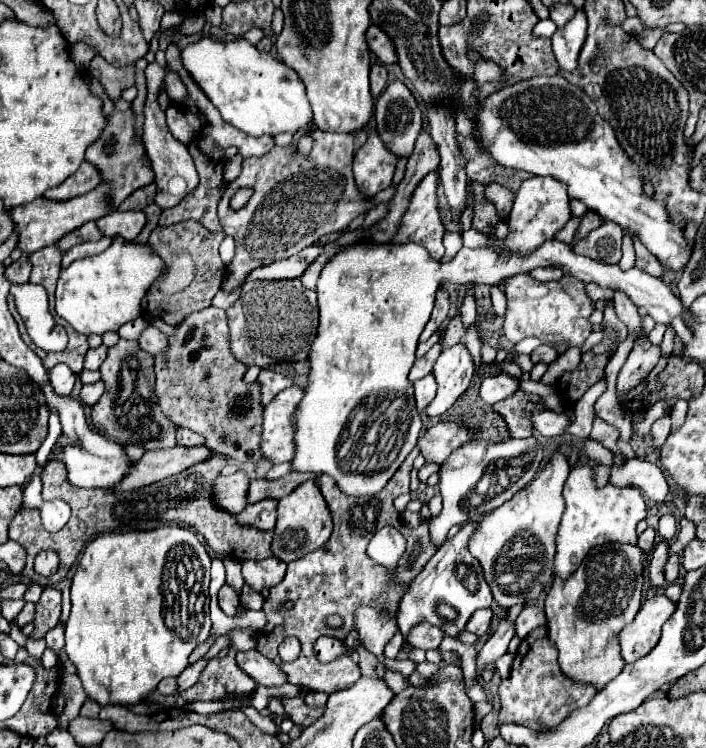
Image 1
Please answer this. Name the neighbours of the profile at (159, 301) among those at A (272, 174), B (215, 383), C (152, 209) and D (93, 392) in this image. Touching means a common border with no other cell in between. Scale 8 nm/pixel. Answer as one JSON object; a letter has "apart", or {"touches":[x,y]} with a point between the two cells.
{"A":{"touches":[223,277]},"B":{"touches":[193,313]},"C":{"touches":[152,231]},"D":"apart"}

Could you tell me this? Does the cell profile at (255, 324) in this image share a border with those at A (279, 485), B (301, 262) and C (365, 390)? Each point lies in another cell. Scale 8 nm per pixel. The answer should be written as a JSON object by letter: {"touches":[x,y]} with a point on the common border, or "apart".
{"A":"apart","B":{"touches":[273,279]},"C":{"touches":[318,324]}}

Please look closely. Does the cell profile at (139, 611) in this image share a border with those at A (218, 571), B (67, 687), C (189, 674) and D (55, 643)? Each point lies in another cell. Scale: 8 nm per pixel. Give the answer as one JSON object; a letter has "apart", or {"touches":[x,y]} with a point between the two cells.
{"A":{"touches":[209,578]},"B":{"touches":[81,684]},"C":{"touches":[182,670]},"D":{"touches":[64,636]}}

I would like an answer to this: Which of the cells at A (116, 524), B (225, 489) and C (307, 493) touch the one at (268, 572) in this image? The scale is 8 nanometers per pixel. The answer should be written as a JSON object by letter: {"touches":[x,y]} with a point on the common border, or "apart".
{"A":{"touches":[257,559]},"B":"apart","C":{"touches":[280,559]}}

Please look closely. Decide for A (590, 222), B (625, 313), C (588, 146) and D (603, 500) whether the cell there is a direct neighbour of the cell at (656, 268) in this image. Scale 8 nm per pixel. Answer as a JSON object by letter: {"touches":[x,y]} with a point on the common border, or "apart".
{"A":"apart","B":"apart","C":{"touches":[648,250]},"D":"apart"}

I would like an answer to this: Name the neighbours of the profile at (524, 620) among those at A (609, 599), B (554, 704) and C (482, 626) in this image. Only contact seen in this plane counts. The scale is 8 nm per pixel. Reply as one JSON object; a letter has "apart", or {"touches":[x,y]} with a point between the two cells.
{"A":{"touches":[546,616]},"B":{"touches":[534,629]},"C":"apart"}

